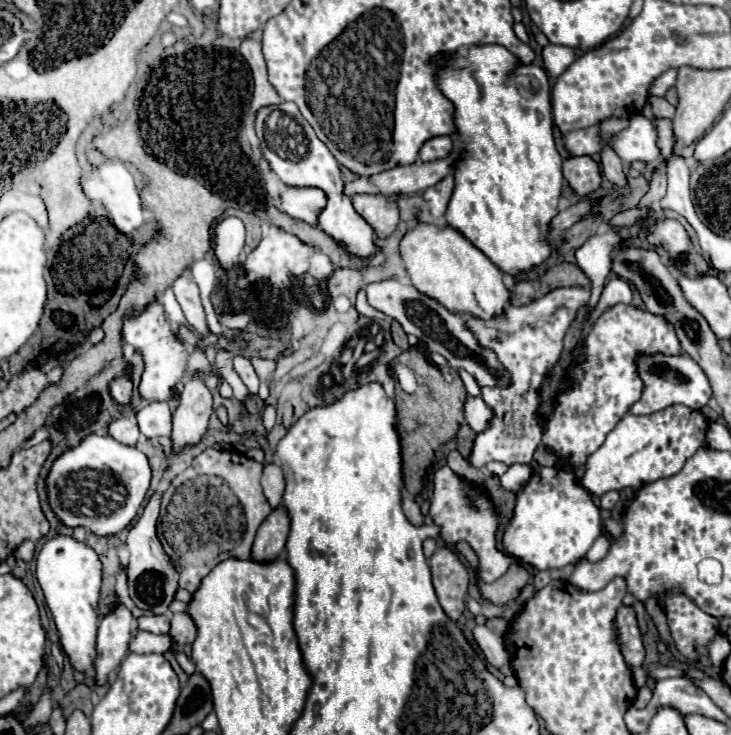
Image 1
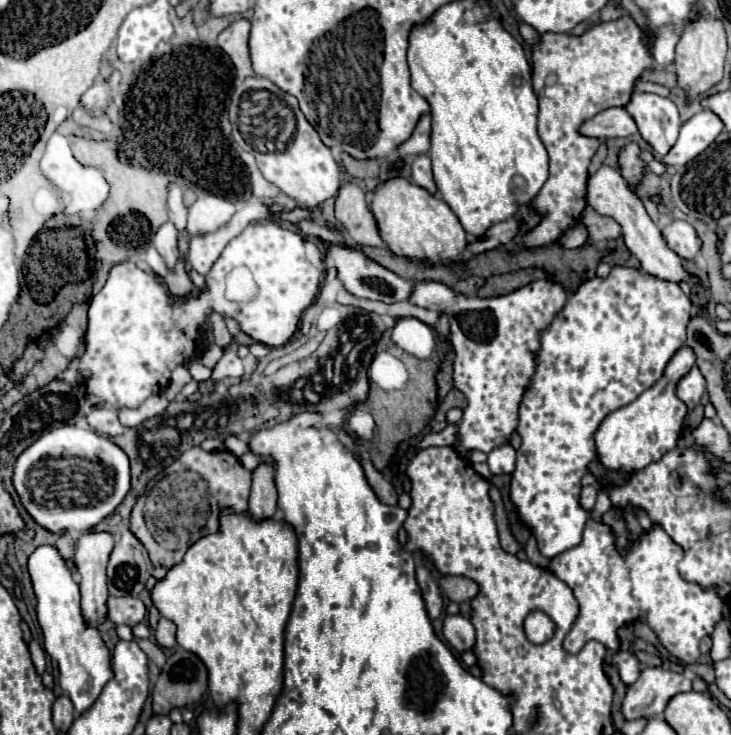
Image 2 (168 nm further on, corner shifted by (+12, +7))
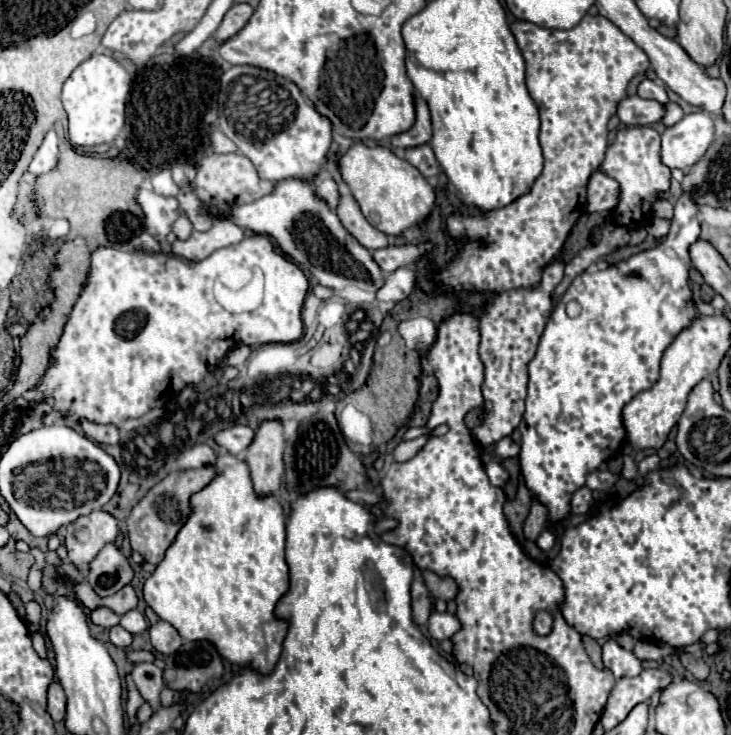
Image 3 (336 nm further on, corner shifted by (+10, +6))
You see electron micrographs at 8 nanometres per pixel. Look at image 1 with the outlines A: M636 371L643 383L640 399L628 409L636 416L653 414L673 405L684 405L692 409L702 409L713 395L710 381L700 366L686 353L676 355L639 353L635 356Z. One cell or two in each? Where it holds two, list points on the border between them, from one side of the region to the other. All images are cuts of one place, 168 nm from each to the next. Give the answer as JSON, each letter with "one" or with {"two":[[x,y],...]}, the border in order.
{"A":"one"}

